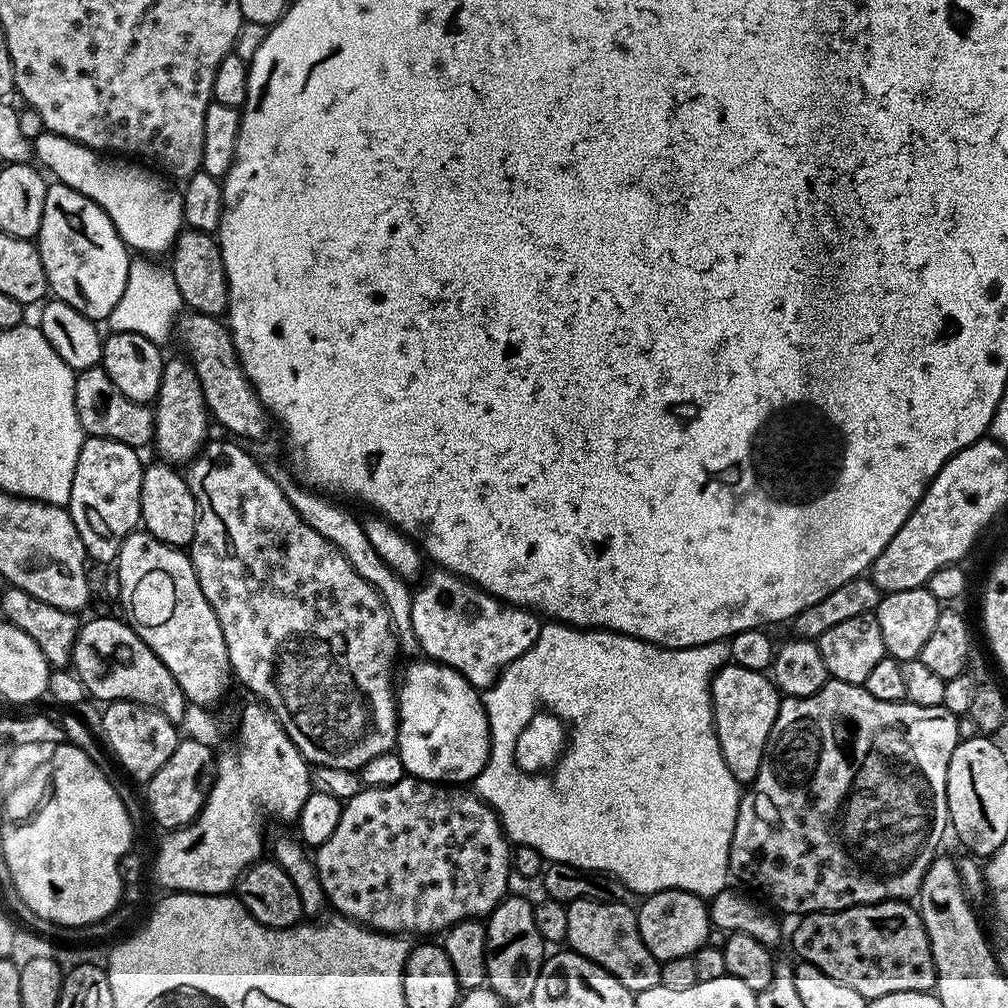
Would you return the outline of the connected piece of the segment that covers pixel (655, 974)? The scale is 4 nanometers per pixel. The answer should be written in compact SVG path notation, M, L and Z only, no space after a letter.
M575 900L568 905L566 944L571 951L605 968L610 975L618 978L618 982L622 982L622 986L635 994L660 984L661 961L646 950L646 942L642 942L642 934L638 930L636 912L626 905L624 902L611 904L605 900Z

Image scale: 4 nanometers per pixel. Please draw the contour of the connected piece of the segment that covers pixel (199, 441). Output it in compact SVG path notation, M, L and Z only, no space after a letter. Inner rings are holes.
M169 357L163 366L162 380L159 383L159 394L155 401L155 434L153 436L153 449L156 448L163 463L174 466L187 465L199 455L207 443L208 424L210 414L207 410L201 383L198 382L197 372L191 361L185 357Z

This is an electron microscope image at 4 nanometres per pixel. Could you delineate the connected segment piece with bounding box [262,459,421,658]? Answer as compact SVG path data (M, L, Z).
M264 460L262 464L264 473L278 486L286 495L287 501L295 508L295 512L312 530L317 530L318 534L326 538L332 545L338 546L343 552L343 556L354 566L354 570L362 575L366 582L374 585L380 597L384 600L388 612L391 614L393 629L396 634L397 647L399 653L406 658L417 657L420 651L420 643L413 630L413 606L412 592L409 585L401 580L396 572L392 572L388 566L378 557L371 545L369 538L365 534L363 523L356 520L350 513L342 507L334 504L329 497L307 488L299 481L295 482L289 470L274 460Z

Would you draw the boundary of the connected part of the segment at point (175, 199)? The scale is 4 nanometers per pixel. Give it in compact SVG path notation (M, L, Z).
M47 130L41 133L34 140L34 156L40 159L39 167L49 173L52 171L59 183L78 190L78 194L96 203L108 215L110 222L114 222L118 234L133 253L167 253L171 249L176 235L185 227L182 192L175 183L143 163L113 158Z

